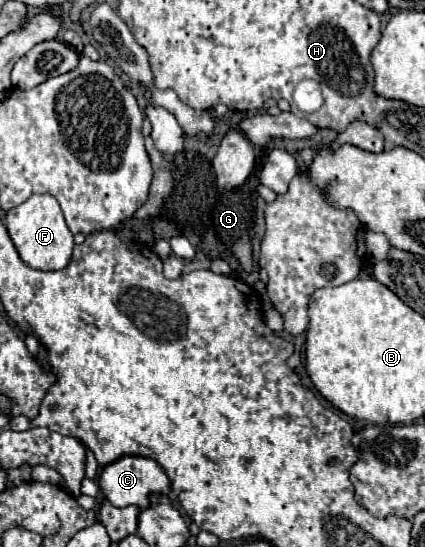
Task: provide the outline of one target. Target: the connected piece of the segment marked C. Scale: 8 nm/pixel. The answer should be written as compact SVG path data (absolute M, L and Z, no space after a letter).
M121 456L119 460L101 468L97 482L99 482L99 488L105 494L105 498L119 508L129 506L129 504L147 508L151 492L163 492L163 494L169 492L169 480L167 480L163 468L155 460L145 458L145 456Z

